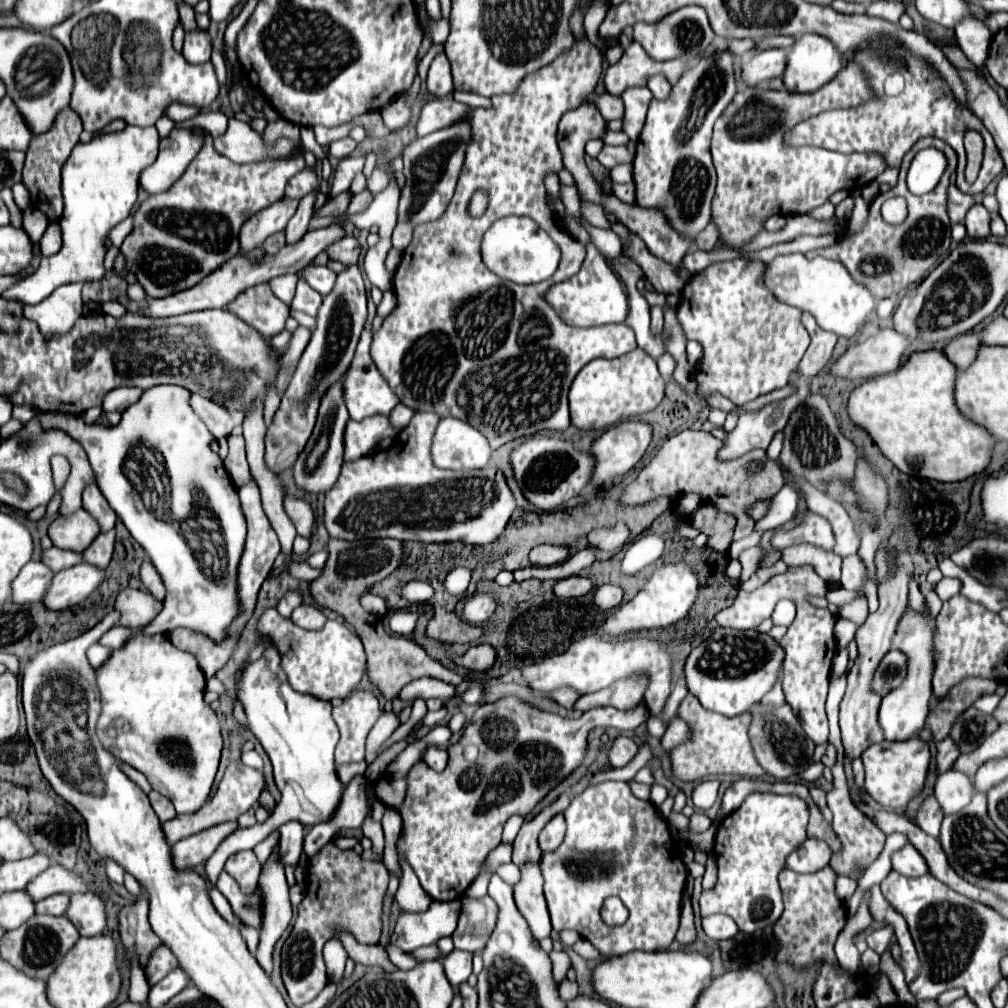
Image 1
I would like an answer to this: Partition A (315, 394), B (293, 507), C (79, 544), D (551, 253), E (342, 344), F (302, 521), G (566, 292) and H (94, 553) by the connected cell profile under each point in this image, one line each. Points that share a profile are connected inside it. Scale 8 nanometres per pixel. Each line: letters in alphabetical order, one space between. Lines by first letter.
A E
B F
C
D
G
H

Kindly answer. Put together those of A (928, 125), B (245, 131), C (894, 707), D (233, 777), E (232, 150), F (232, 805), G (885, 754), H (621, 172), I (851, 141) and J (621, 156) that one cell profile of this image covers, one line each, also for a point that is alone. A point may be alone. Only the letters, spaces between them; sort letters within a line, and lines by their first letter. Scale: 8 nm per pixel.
A I
B E
C
D F
G
H
J

